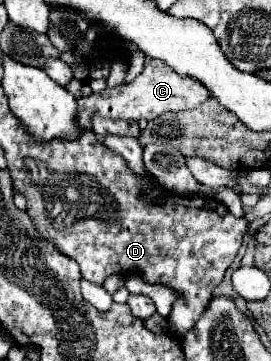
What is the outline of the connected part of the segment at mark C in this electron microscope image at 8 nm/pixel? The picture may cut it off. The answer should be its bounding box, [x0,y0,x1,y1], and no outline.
[76,60,210,130]

